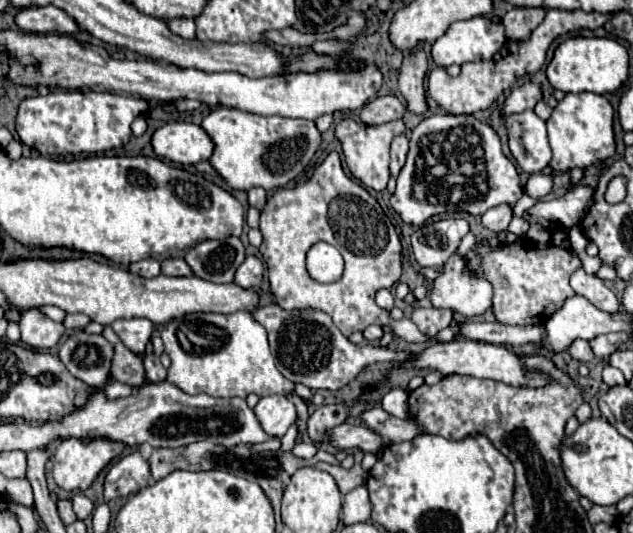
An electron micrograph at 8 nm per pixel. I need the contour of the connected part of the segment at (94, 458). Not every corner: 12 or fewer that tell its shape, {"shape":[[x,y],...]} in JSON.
{"shape":[[66,439],[54,453],[54,481],[84,491],[122,443]]}

